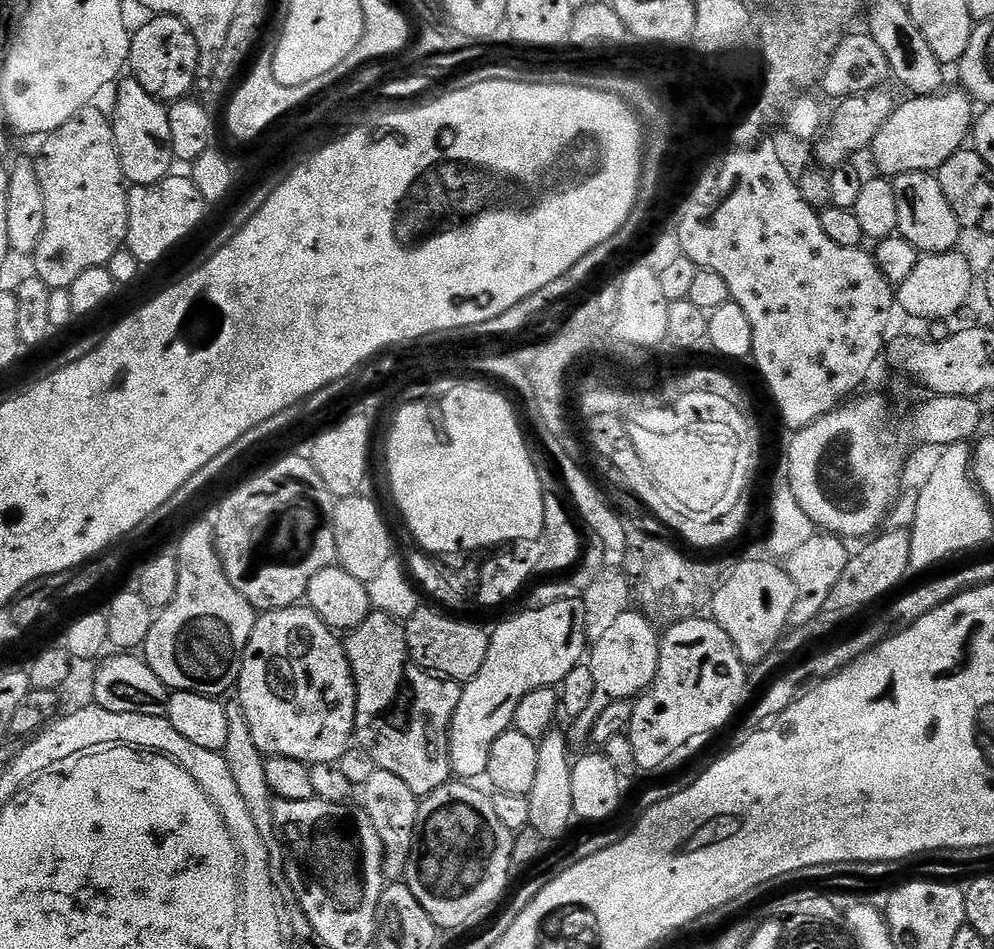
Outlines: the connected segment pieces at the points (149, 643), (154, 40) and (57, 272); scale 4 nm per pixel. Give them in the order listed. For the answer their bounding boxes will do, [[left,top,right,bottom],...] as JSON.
[[142,524,258,697],[127,15,200,102],[34,106,128,288]]

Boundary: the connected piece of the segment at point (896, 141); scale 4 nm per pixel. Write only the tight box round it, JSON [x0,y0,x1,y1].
[870,91,974,178]

